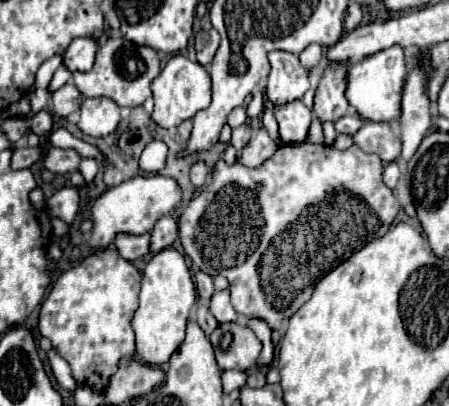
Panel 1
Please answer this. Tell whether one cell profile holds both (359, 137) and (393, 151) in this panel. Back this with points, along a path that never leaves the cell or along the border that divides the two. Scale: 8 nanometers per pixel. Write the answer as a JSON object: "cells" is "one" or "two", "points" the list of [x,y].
{"cells":"one","points":[[386,138]]}

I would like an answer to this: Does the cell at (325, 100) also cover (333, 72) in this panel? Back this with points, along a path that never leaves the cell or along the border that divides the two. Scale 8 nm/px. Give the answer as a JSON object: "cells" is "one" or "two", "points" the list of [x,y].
{"cells":"one","points":[[323,98]]}

